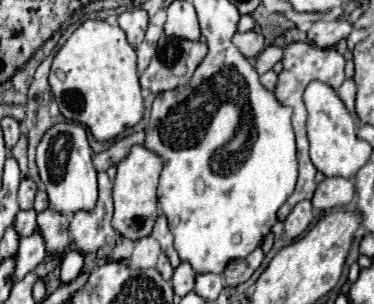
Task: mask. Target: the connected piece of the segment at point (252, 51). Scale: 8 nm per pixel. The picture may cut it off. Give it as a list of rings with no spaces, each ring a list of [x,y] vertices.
[[[246,31],[246,33],[236,33],[234,35],[234,45],[244,57],[256,57],[264,49],[264,35],[256,31]]]

